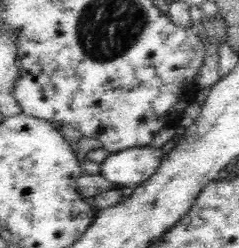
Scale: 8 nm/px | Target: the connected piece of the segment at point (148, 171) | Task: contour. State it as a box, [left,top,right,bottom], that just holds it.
[99,144,164,189]

